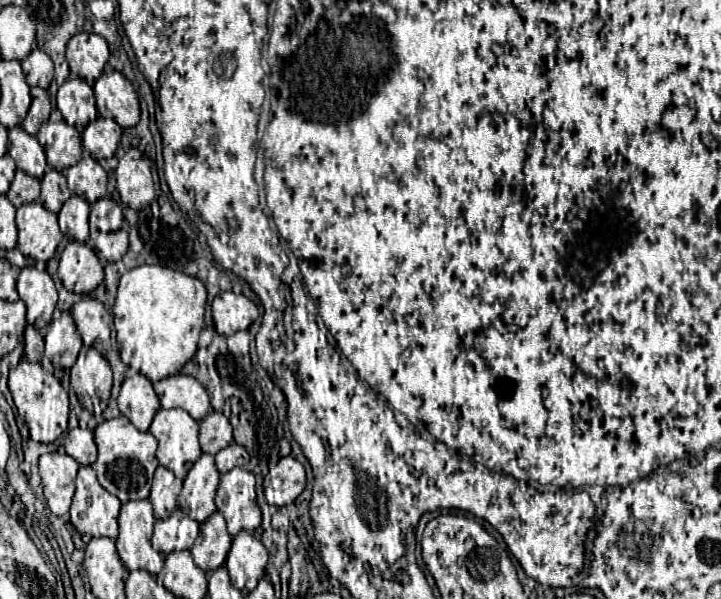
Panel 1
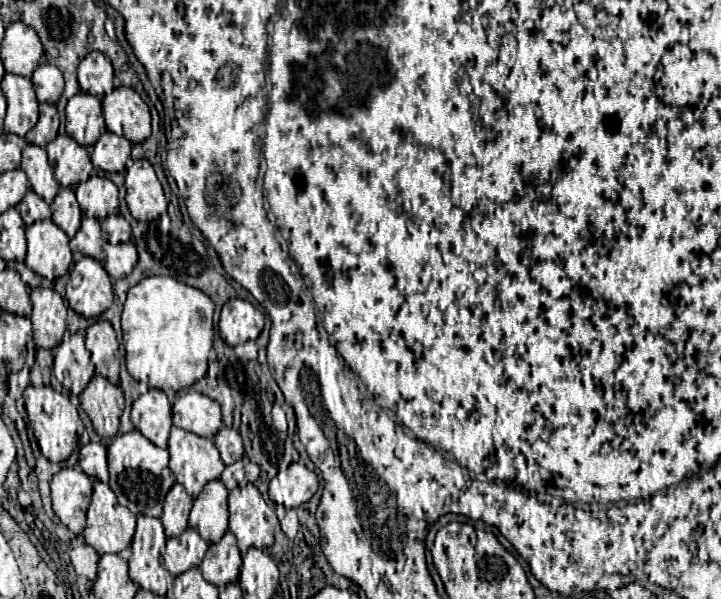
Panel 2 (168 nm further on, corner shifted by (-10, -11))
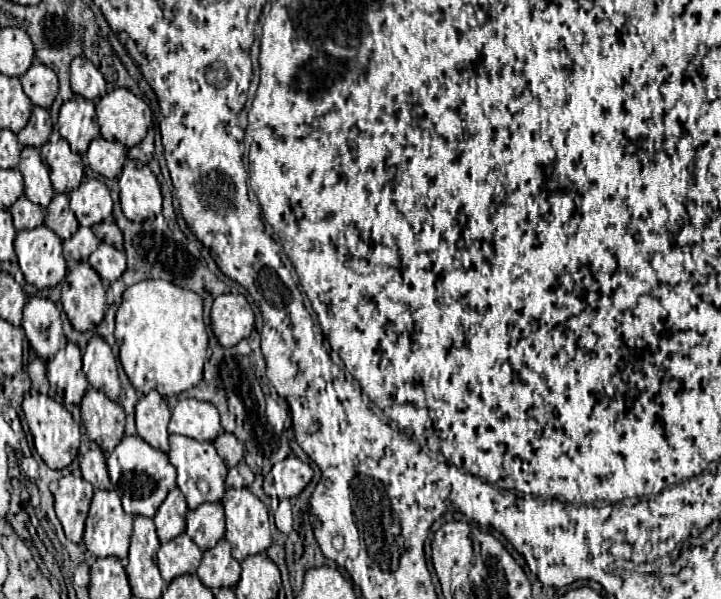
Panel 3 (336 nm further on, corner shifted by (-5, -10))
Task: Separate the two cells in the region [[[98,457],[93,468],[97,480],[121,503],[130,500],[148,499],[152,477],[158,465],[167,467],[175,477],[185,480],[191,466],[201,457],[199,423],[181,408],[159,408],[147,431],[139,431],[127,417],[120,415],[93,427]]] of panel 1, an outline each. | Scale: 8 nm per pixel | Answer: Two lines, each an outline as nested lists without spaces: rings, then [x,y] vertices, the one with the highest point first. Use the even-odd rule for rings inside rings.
[[[159,408],[148,431],[157,439],[156,456],[160,465],[185,480],[202,454],[198,421],[181,408]]]
[[[124,415],[103,421],[93,427],[93,432],[98,457],[92,466],[101,486],[121,503],[148,499],[152,477],[160,464],[156,456],[158,442],[153,434],[148,430],[139,431]]]

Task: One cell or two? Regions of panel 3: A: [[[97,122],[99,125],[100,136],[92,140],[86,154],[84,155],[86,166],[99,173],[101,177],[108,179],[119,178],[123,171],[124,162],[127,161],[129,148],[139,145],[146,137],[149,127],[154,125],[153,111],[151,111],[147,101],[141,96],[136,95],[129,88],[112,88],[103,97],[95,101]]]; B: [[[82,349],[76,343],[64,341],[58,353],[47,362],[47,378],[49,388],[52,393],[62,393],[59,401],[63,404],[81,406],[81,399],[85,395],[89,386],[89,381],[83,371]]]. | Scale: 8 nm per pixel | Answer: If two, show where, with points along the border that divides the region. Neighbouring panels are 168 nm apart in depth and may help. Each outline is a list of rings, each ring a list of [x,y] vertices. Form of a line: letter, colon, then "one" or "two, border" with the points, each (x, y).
A: two, border (100, 136), (107, 140), (117, 140), (128, 148)
B: one

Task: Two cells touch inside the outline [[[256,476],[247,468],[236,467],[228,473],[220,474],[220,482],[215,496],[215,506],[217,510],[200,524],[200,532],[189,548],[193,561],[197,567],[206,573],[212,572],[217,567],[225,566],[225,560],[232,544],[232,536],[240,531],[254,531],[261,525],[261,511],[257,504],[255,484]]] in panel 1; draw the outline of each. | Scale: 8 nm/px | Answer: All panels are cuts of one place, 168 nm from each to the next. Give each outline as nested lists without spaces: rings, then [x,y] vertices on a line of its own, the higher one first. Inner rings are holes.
[[[239,466],[220,474],[215,506],[225,518],[231,536],[243,530],[252,532],[261,525],[262,514],[257,504],[255,478],[254,472]]]
[[[216,510],[200,524],[200,532],[189,548],[197,567],[206,573],[225,566],[225,560],[232,544],[232,536],[227,531],[225,518]]]

